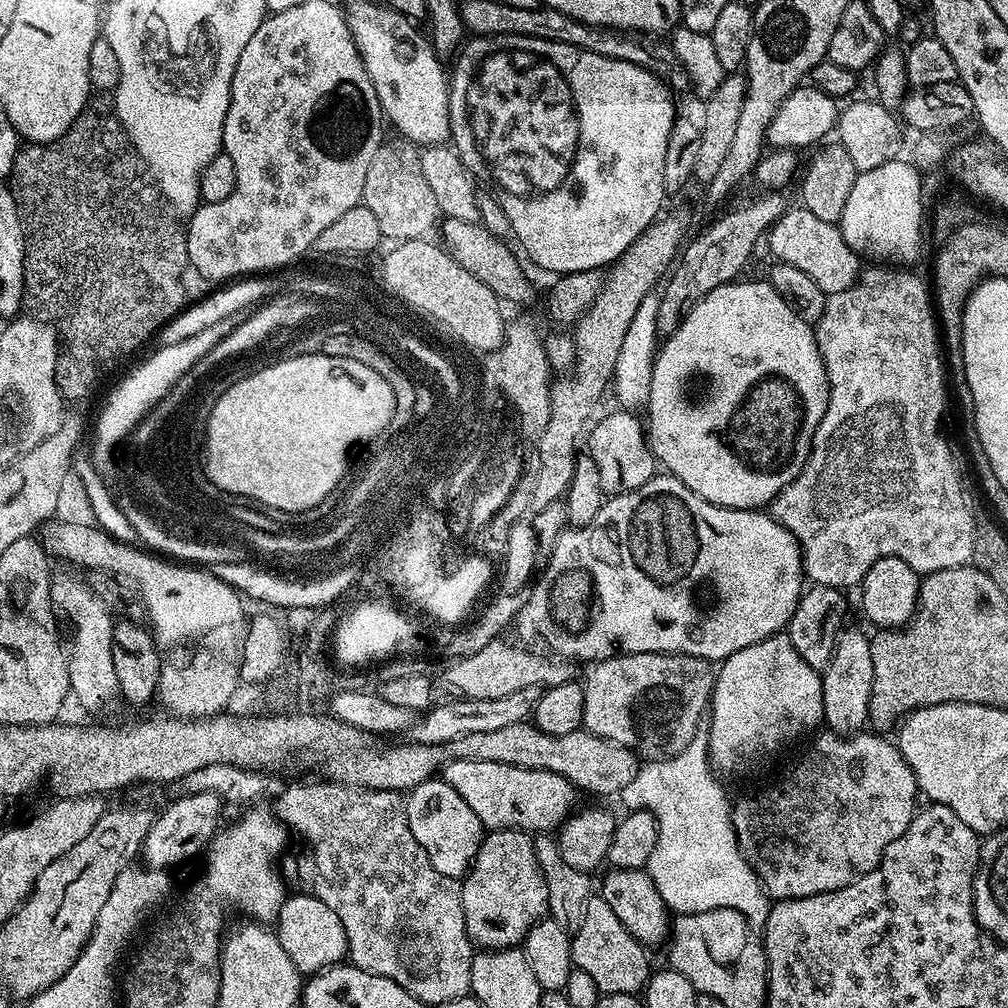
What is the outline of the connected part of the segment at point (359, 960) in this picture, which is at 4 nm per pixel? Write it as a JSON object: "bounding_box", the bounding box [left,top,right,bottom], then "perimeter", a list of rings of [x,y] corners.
{"bounding_box":[274,779,474,1006],"perimeter":[[[319,779],[308,780],[305,784],[292,784],[289,788],[282,789],[280,797],[276,800],[276,808],[274,807],[276,819],[295,835],[297,832],[304,839],[305,844],[305,848],[297,856],[285,855],[283,857],[282,875],[285,881],[292,883],[293,880],[296,884],[305,884],[308,887],[305,889],[311,895],[326,902],[326,906],[330,906],[330,910],[334,910],[334,914],[338,914],[338,919],[342,922],[342,930],[346,930],[346,938],[348,939],[347,959],[356,967],[366,970],[370,974],[378,974],[382,978],[390,978],[390,982],[398,982],[398,986],[402,986],[402,990],[406,990],[426,1006],[439,1006],[442,1002],[450,1002],[454,998],[469,995],[472,990],[470,966],[474,955],[474,945],[466,930],[460,884],[453,877],[438,874],[438,870],[434,870],[430,858],[426,858],[426,850],[422,850],[422,846],[418,846],[418,838],[414,838],[414,834],[410,834],[405,797],[401,793],[390,790],[355,788],[353,784],[337,784],[335,780]]]}

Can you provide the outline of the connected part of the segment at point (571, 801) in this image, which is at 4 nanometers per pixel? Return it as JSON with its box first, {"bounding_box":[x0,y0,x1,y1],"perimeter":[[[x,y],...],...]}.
{"bounding_box":[442,760,577,834],"perimeter":[[[451,760],[443,767],[442,778],[462,794],[466,806],[478,814],[488,830],[519,828],[529,834],[548,834],[559,829],[577,807],[576,785],[546,770],[530,770],[502,762]]]}

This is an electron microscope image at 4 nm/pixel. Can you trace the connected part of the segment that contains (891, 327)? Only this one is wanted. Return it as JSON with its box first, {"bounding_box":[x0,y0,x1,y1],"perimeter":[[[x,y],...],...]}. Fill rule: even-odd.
{"bounding_box":[770,266,977,590],"perimeter":[[[868,266],[861,271],[856,283],[838,294],[828,296],[828,305],[820,321],[814,326],[818,350],[826,366],[828,379],[828,405],[822,422],[818,422],[812,439],[812,452],[804,463],[804,468],[787,484],[771,502],[770,514],[786,530],[794,534],[800,544],[800,556],[804,559],[805,577],[813,585],[825,584],[841,590],[855,589],[866,578],[866,570],[878,562],[878,558],[902,558],[917,572],[927,574],[938,570],[950,570],[969,563],[974,550],[977,513],[968,505],[964,493],[964,480],[956,465],[956,456],[940,433],[940,415],[944,412],[944,368],[942,359],[942,336],[938,331],[938,317],[934,311],[934,300],[927,283],[923,284],[912,270],[897,270],[892,266]]]}

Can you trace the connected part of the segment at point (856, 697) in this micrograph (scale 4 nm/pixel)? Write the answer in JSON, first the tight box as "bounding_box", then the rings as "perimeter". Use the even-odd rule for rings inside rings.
{"bounding_box":[822,627,874,734],"perimeter":[[[845,627],[836,640],[836,649],[831,662],[823,669],[822,702],[824,703],[823,723],[837,734],[856,734],[863,724],[869,723],[868,707],[870,690],[874,682],[874,662],[870,658],[869,637],[863,636],[856,628]]]}

